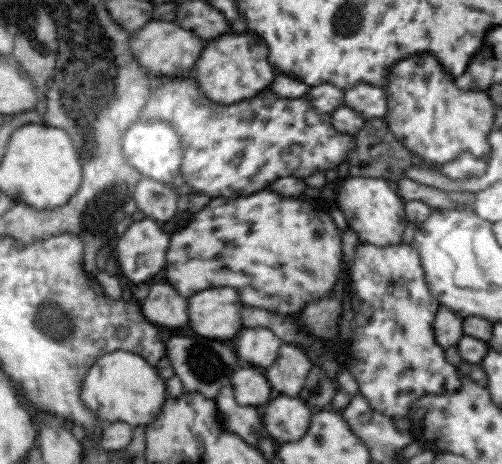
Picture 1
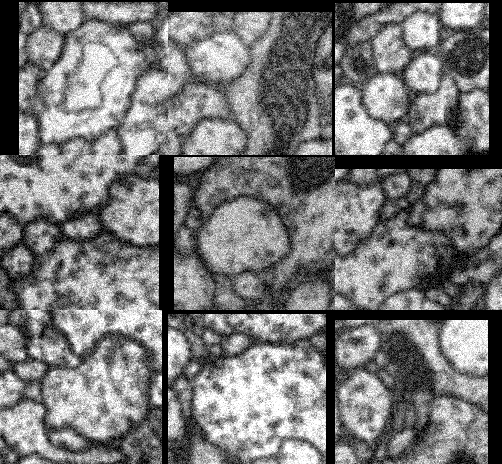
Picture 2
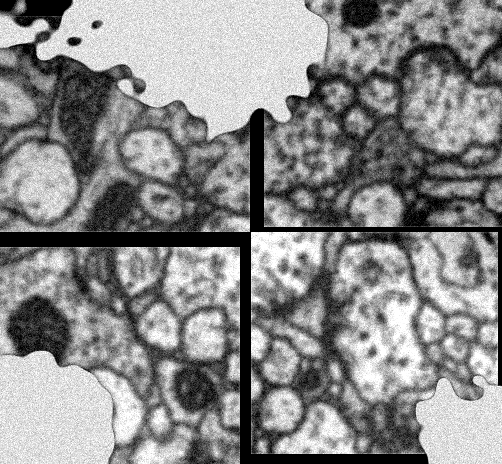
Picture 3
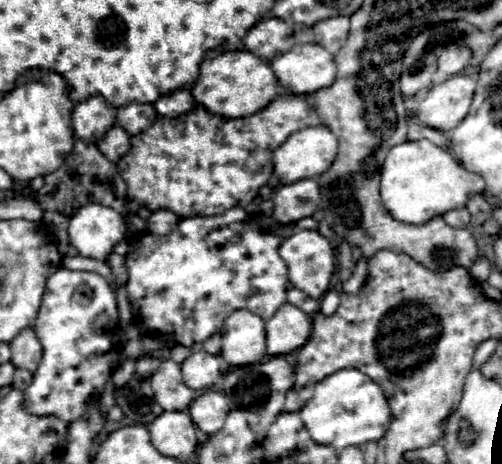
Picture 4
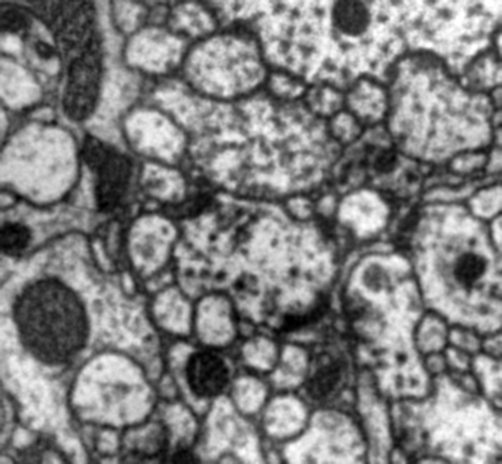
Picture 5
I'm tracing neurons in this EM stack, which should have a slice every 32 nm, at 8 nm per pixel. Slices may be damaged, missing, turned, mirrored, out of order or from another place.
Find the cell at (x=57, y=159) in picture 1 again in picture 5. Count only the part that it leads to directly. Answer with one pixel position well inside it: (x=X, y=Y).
(x=38, y=161)

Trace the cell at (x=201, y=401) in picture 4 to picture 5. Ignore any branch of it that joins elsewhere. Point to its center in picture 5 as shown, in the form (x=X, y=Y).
(x=248, y=392)

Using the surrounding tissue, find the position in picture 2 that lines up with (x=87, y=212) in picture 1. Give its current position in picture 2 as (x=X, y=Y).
(x=429, y=372)

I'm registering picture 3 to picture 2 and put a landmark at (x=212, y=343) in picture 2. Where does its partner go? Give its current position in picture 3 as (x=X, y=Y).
(x=325, y=198)

